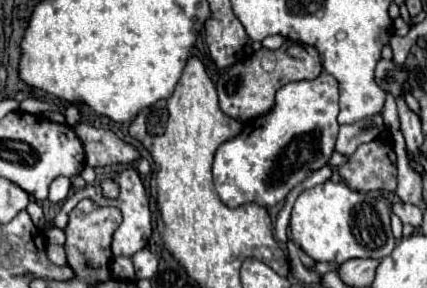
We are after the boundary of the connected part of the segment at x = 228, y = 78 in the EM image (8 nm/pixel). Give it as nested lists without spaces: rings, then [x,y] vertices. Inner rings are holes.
[[[285,41],[281,47],[283,49],[269,51],[269,57],[273,61],[271,71],[265,71],[261,67],[261,53],[267,51],[267,49],[261,49],[253,57],[249,57],[247,61],[241,61],[241,63],[233,65],[229,71],[219,75],[219,79],[217,79],[217,95],[219,95],[219,107],[221,107],[221,111],[225,115],[229,115],[229,117],[233,117],[233,119],[237,119],[241,123],[249,121],[253,117],[265,115],[267,111],[271,111],[271,107],[275,103],[275,91],[279,87],[283,87],[285,83],[291,83],[291,81],[315,79],[323,71],[319,53],[313,47],[301,45],[301,43],[291,43],[291,41]]]

